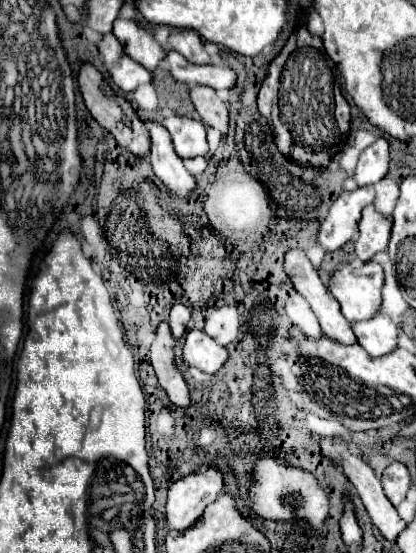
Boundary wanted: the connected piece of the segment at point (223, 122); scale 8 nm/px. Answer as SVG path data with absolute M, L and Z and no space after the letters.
M196 85L190 89L190 99L194 103L194 109L198 111L198 115L214 129L218 129L224 137L228 135L228 127L230 127L230 117L228 117L228 107L224 101L218 99L216 91L212 87L202 87Z

